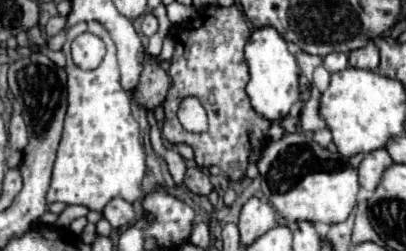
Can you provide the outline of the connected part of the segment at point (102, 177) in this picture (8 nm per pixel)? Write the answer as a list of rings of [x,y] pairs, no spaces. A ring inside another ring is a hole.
[[[98,21],[78,23],[68,29],[62,51],[68,61],[64,67],[68,73],[68,113],[64,119],[64,133],[56,153],[46,201],[86,205],[88,209],[102,209],[114,197],[122,197],[130,203],[140,201],[144,197],[142,179],[146,169],[146,153],[138,123],[132,117],[130,93],[120,85],[116,47],[108,31]],[[84,31],[100,35],[108,49],[104,61],[94,71],[82,71],[70,59],[70,43]]]

